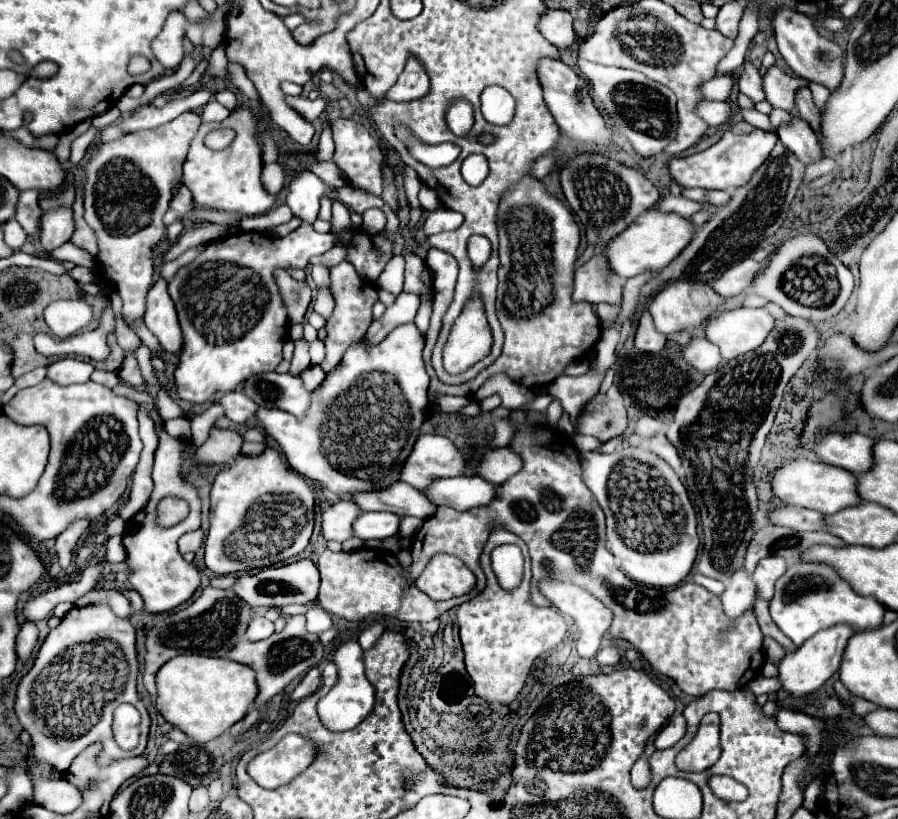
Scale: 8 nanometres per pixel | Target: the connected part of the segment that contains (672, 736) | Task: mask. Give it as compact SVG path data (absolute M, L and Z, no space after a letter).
M675 716L659 732L659 736L655 740L655 746L657 748L671 748L683 738L683 734L685 734L685 718L683 716Z

